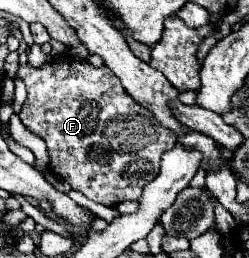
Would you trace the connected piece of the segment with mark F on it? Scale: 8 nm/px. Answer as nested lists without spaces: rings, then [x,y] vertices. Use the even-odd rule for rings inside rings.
[[[60,58],[46,62],[40,68],[26,64],[18,70],[18,76],[24,80],[28,90],[28,98],[20,110],[20,120],[32,134],[46,142],[50,170],[66,180],[72,190],[78,190],[86,198],[104,206],[114,206],[124,200],[140,200],[144,186],[156,178],[156,172],[160,172],[160,156],[176,144],[172,132],[162,124],[156,124],[154,116],[136,104],[122,86],[118,86],[116,76],[112,76],[106,66],[96,68],[88,60]]]

